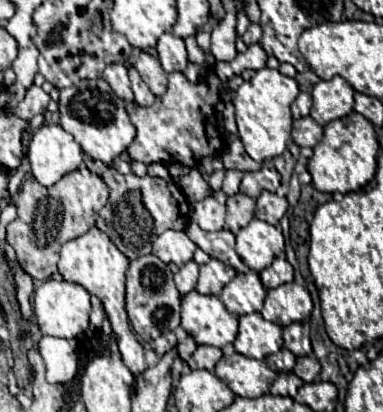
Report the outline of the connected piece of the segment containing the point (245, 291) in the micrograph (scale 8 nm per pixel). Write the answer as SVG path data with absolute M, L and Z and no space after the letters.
M257 272L237 274L223 288L219 298L231 314L243 316L243 314L251 314L251 312L261 310L263 300L265 300L265 288L263 288Z

